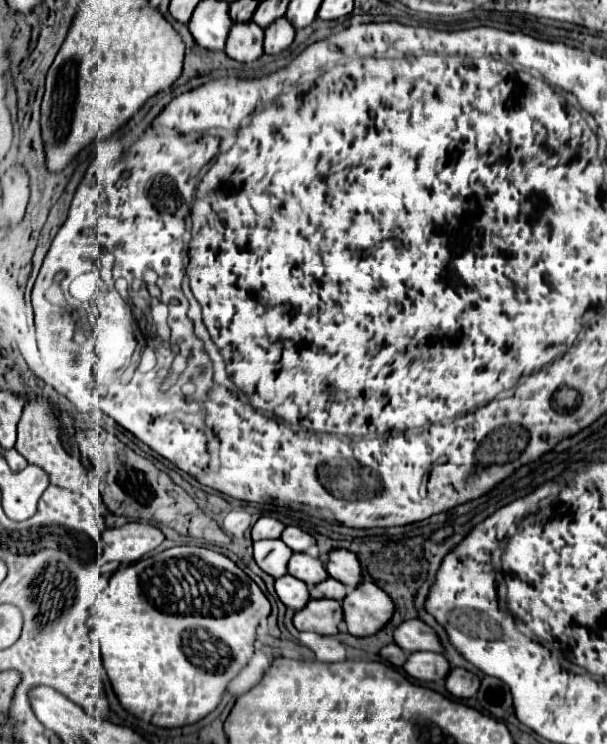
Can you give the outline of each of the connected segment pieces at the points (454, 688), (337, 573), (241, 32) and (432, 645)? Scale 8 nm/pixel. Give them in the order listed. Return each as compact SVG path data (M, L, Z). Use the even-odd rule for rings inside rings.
M453 668L447 676L445 686L457 698L471 698L479 692L479 676L465 668Z
M331 550L327 572L331 578L343 582L349 588L355 588L361 582L361 564L359 558L349 550Z
M237 22L233 24L225 52L239 62L253 62L263 54L263 28L255 22Z
M405 620L393 634L395 644L401 646L407 654L411 652L419 652L419 650L431 650L431 652L439 652L443 654L443 646L441 640L437 638L437 634L433 632L431 626L427 626L423 620Z

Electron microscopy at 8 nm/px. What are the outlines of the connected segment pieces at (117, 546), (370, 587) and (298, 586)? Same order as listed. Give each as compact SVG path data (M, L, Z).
M127 522L119 528L109 528L103 534L105 560L117 560L123 564L137 562L147 552L155 550L165 540L163 532L151 524Z
M373 582L359 584L345 596L341 604L349 634L359 638L377 634L393 618L395 612L393 600Z
M285 574L285 576L275 580L275 592L277 592L279 600L287 608L293 608L293 610L301 610L311 600L307 584L297 580L297 578L293 578L291 574Z

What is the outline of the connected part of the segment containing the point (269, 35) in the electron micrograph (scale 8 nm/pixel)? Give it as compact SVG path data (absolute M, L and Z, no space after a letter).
M277 18L271 26L265 30L265 52L267 54L279 54L283 52L295 38L295 28L287 18Z

